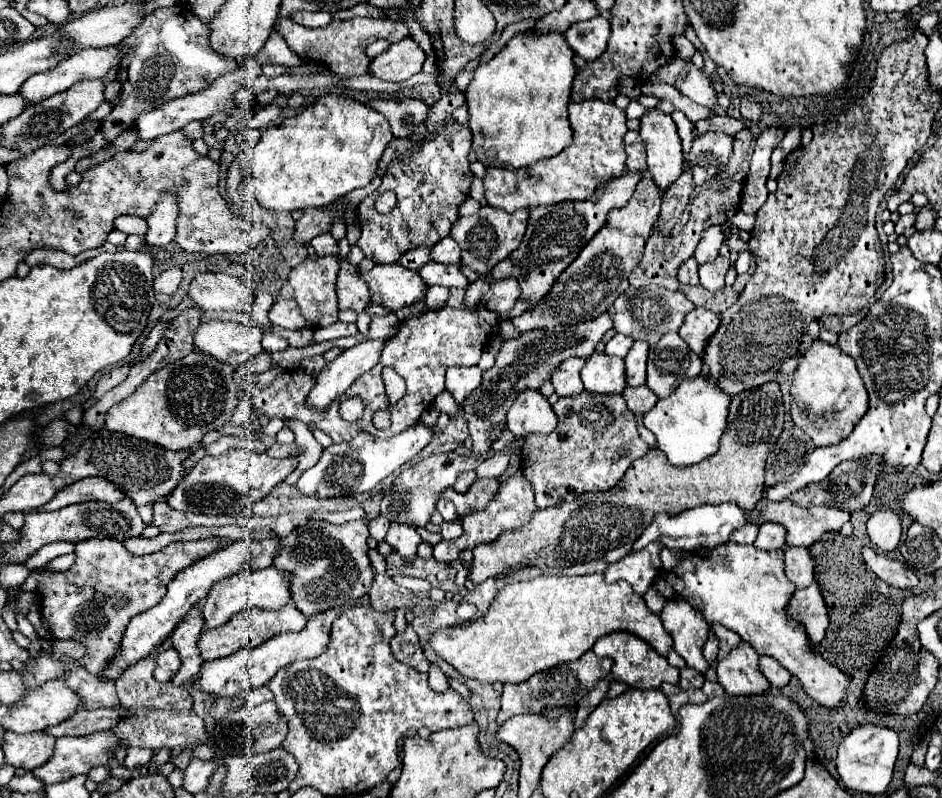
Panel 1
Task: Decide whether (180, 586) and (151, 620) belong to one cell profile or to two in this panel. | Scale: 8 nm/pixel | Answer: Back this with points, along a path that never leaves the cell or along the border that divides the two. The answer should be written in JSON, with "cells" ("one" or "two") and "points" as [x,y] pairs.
{"cells":"one","points":[[170,605],[151,619]]}

